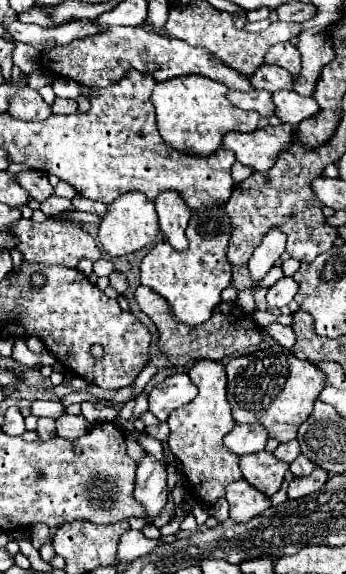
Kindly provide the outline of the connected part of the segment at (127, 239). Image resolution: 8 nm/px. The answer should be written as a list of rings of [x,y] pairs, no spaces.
[[[128,191],[126,195],[120,195],[112,205],[108,205],[108,211],[98,227],[100,245],[110,257],[128,255],[142,247],[148,247],[158,237],[158,233],[160,225],[158,225],[158,215],[154,211],[154,203],[140,191]]]

